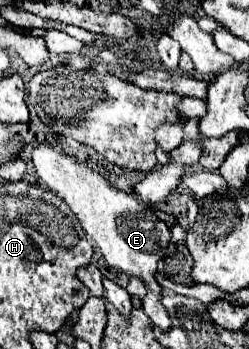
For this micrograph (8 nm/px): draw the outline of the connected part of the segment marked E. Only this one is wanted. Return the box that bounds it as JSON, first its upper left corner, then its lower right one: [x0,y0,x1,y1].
[33,145,171,331]

